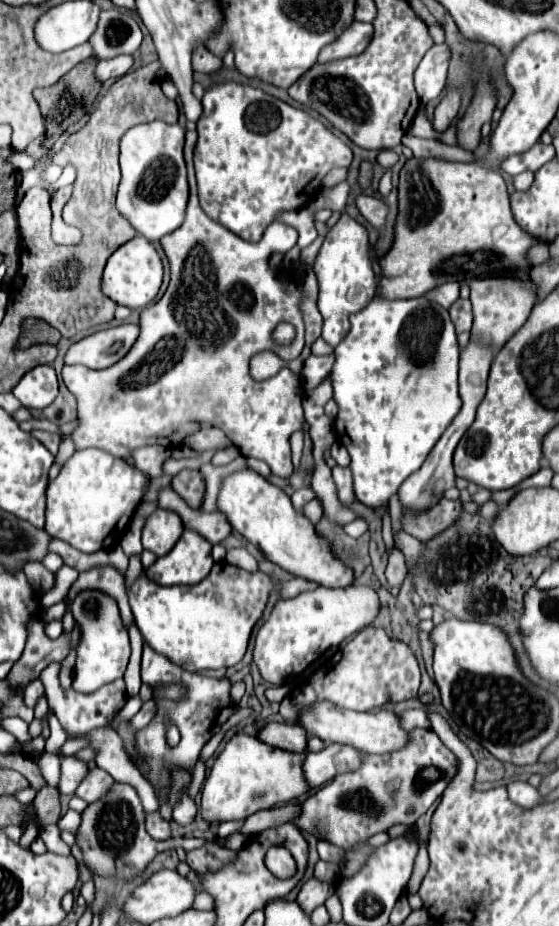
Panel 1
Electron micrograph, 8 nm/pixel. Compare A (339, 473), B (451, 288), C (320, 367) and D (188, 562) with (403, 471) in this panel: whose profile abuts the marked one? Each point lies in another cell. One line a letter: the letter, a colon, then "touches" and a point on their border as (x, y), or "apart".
A: touches (352, 482)
B: touches (435, 302)
C: touches (333, 363)
D: apart

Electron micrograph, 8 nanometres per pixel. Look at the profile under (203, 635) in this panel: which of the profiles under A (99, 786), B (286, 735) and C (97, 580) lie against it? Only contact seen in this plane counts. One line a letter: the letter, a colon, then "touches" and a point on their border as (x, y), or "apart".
A: apart
B: apart
C: touches (130, 607)

